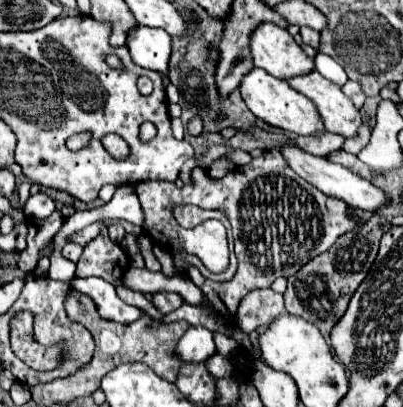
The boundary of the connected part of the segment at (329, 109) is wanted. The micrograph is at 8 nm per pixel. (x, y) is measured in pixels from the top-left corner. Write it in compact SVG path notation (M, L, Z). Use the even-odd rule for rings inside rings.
M311 70L309 74L287 78L287 84L307 96L321 114L321 120L327 130L337 132L345 138L351 138L357 134L357 128L361 126L361 114L353 106L353 102L329 80L325 80L317 70Z

